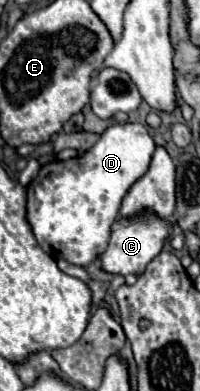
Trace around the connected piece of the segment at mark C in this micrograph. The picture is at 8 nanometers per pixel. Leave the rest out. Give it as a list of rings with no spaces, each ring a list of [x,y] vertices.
[[[148,209],[134,213],[132,217],[118,217],[110,227],[110,239],[106,249],[98,255],[100,269],[112,275],[142,275],[146,265],[162,251],[164,243],[170,239],[172,223]]]

